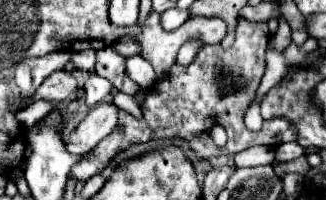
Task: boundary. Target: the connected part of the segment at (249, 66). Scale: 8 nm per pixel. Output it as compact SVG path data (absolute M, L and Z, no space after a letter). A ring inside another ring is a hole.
M238 17L236 41L230 49L220 49L220 45L202 45L198 55L190 65L174 65L166 77L162 77L150 91L146 91L146 101L142 105L142 119L134 119L126 111L120 111L118 125L124 125L124 131L114 129L96 149L74 165L74 179L86 181L88 177L100 173L100 169L122 149L132 143L144 143L150 139L172 139L184 137L190 141L190 147L198 153L200 159L212 159L216 155L234 155L254 145L276 147L282 143L296 141L296 133L282 117L264 121L264 127L258 133L252 133L244 127L244 109L254 99L254 93L264 75L266 63L266 45L270 41L266 23L252 23L244 17ZM214 125L224 125L228 131L228 145L224 149L216 147L210 139L210 129Z

